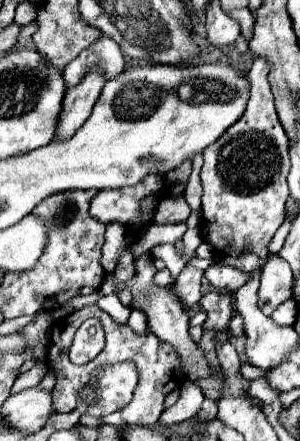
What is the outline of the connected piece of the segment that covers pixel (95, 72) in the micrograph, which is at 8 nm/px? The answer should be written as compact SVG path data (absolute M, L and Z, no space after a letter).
M94 65L78 85L66 91L64 103L62 103L64 107L56 127L56 139L72 137L72 133L90 117L90 111L96 99L100 97L100 91L104 85L106 85L104 69L100 65Z

